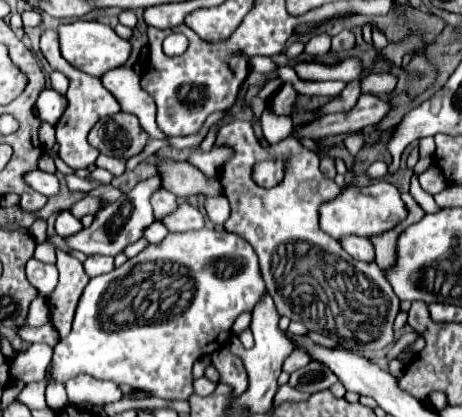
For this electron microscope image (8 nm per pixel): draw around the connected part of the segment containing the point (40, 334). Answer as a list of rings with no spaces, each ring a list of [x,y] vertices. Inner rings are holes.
[[[50,322],[40,326],[40,328],[28,328],[28,326],[22,326],[22,328],[16,328],[18,336],[26,342],[44,342],[48,346],[54,346],[58,344],[58,332],[54,328],[50,328]]]

